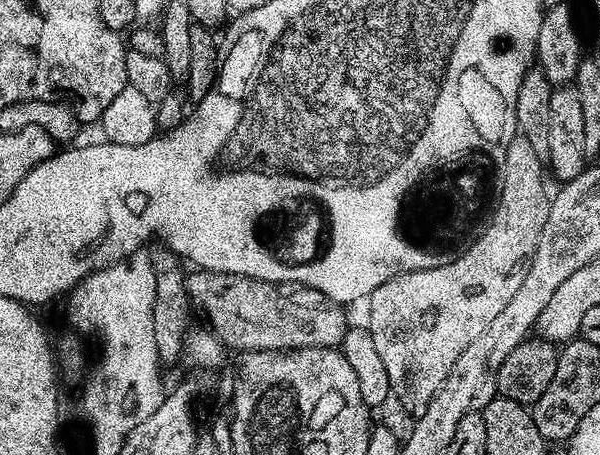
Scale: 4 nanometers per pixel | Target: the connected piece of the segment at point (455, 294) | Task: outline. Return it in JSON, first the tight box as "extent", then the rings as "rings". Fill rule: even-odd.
{"extent":[367,133,551,408],"rings":[[[518,133],[506,147],[497,208],[493,210],[491,221],[480,237],[461,252],[455,261],[439,265],[439,269],[404,271],[402,275],[391,277],[386,283],[379,285],[379,289],[375,289],[367,297],[367,330],[375,341],[375,350],[383,360],[383,369],[387,369],[392,398],[397,398],[405,407],[425,408],[431,397],[435,397],[435,389],[439,389],[439,385],[447,381],[447,373],[451,373],[451,365],[455,365],[459,353],[463,353],[463,349],[467,349],[467,345],[471,345],[471,341],[475,341],[475,337],[479,337],[479,333],[483,333],[483,329],[491,325],[493,318],[506,307],[507,301],[511,301],[511,296],[519,289],[519,285],[523,285],[523,277],[527,277],[529,260],[539,245],[543,225],[547,225],[551,195],[550,192],[545,192],[546,168],[539,153],[535,153],[531,141]]]}

